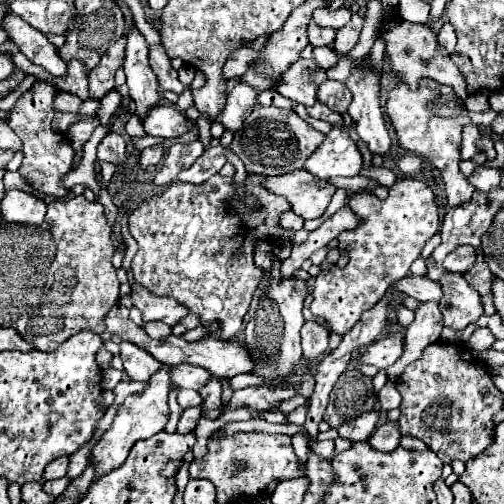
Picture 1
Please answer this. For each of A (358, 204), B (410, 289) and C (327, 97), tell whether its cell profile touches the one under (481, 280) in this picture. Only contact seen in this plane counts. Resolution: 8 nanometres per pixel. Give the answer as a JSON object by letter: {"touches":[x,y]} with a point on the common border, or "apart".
{"A":"apart","B":"apart","C":"apart"}

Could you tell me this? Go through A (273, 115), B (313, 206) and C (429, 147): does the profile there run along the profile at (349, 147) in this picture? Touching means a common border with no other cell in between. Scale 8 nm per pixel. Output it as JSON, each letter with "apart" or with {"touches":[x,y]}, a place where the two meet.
{"A":{"touches":[314,150]},"B":{"touches":[314,174]},"C":"apart"}

